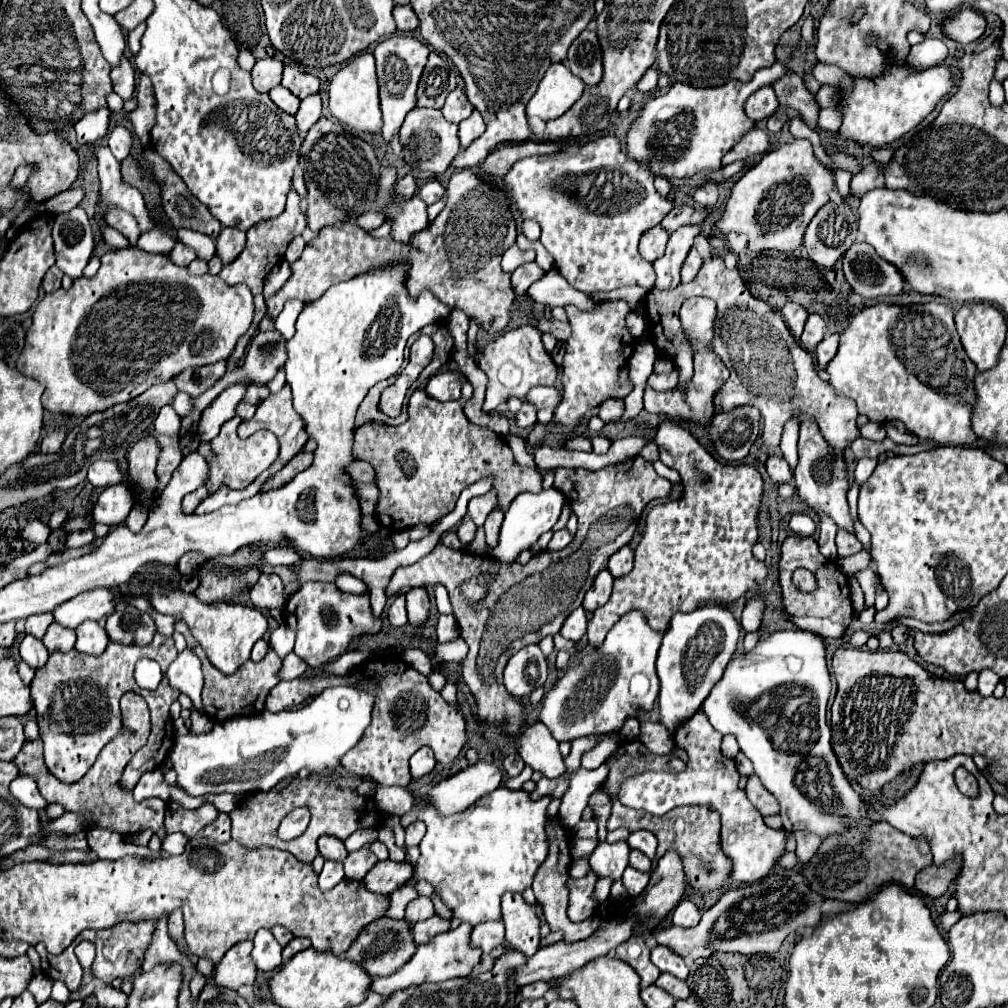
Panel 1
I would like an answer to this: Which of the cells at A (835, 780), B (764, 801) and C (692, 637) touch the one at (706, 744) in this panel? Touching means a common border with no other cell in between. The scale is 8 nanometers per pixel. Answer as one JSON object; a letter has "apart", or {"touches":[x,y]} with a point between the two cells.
{"A":{"touches":[710,722]},"B":{"touches":[753,804]},"C":{"touches":[686,720]}}

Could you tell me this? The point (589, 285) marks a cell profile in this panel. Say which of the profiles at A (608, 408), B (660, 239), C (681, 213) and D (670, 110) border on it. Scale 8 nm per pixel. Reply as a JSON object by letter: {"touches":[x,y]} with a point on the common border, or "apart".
{"A":"apart","B":{"touches":[639,243]},"C":{"touches":[667,213]},"D":{"touches":[647,170]}}

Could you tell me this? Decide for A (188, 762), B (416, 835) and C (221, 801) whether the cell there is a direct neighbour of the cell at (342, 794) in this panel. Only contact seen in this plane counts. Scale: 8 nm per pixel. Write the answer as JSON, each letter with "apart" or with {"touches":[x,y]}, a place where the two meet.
{"A":{"touches":[274,786]},"B":"apart","C":{"touches":[234,808]}}

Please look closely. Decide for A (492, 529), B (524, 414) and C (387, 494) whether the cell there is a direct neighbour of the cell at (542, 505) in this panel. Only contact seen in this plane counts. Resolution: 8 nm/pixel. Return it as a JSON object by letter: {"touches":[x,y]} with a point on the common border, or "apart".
{"A":{"touches":[499,531]},"B":"apart","C":{"touches":[519,494]}}

